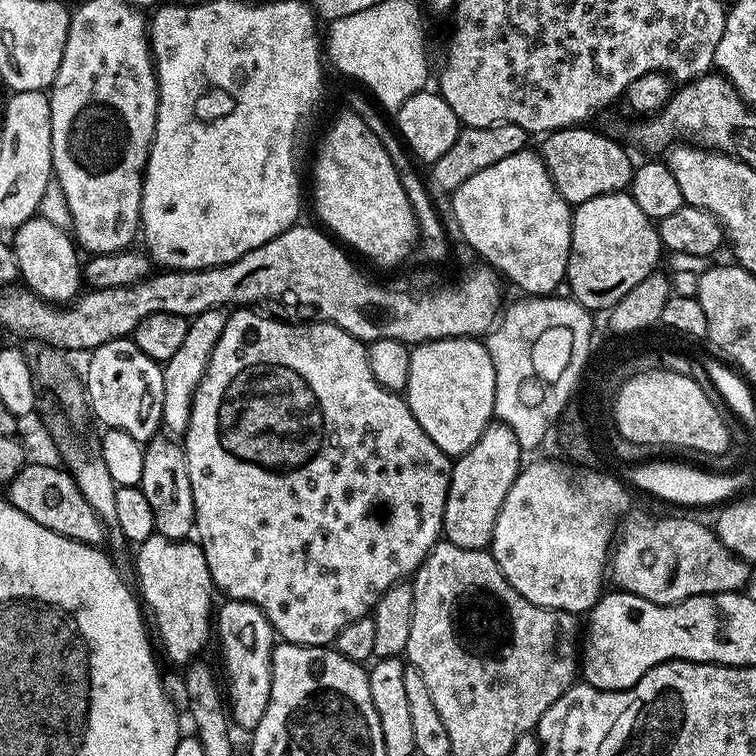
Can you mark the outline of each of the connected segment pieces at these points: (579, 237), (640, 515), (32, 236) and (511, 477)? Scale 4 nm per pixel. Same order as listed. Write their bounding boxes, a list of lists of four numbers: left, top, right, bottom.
[[567,191,662,310],[610,511,750,604],[10,218,82,306],[443,422,522,549]]

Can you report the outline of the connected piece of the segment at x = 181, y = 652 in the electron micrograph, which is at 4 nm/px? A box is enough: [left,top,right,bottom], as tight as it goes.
[135,534,214,666]

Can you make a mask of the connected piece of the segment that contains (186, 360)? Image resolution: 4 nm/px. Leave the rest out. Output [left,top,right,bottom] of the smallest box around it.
[162,308,229,437]

